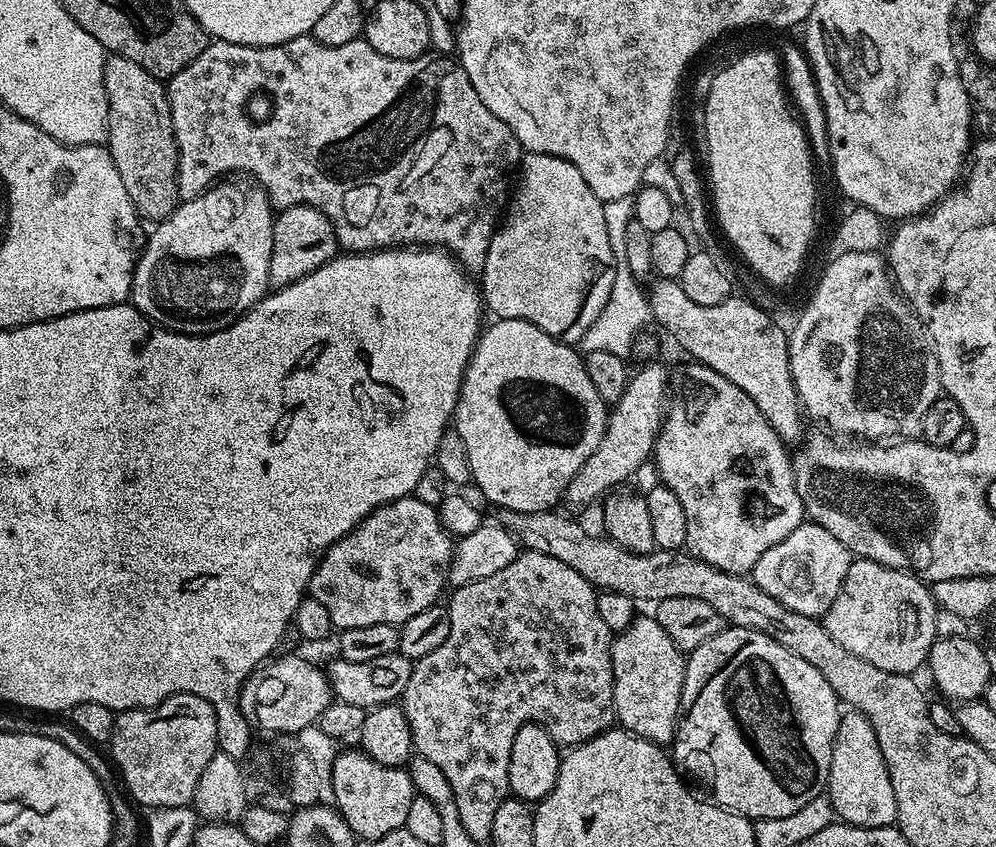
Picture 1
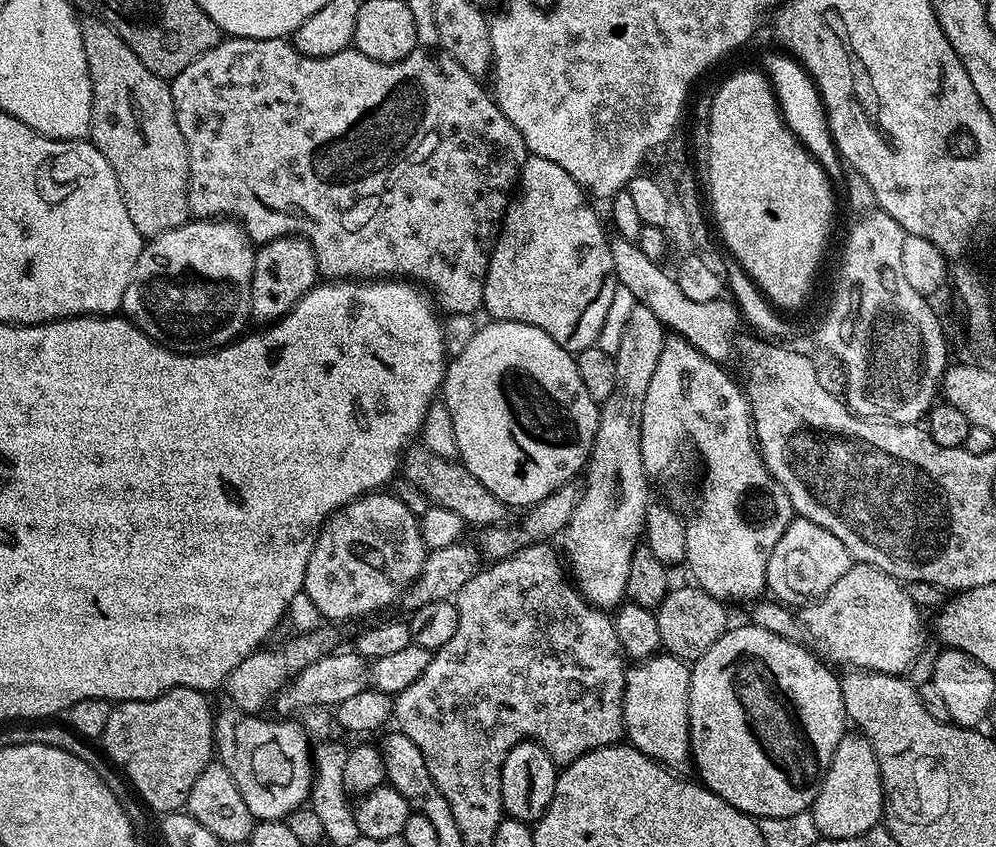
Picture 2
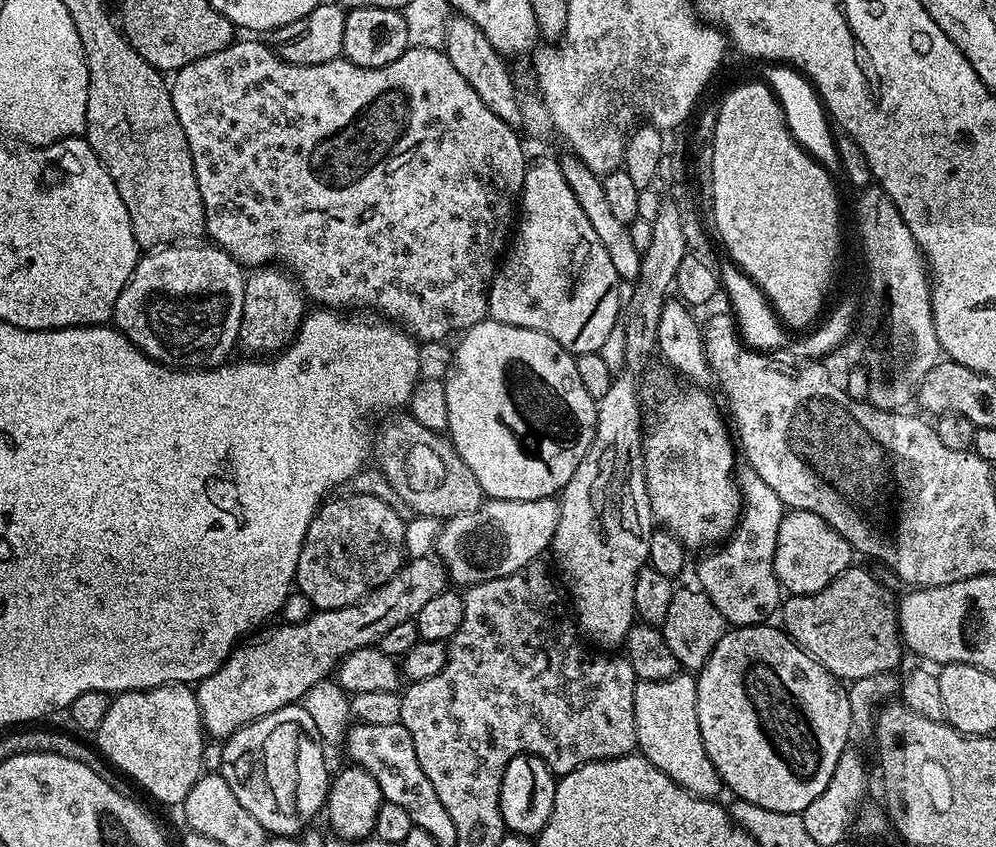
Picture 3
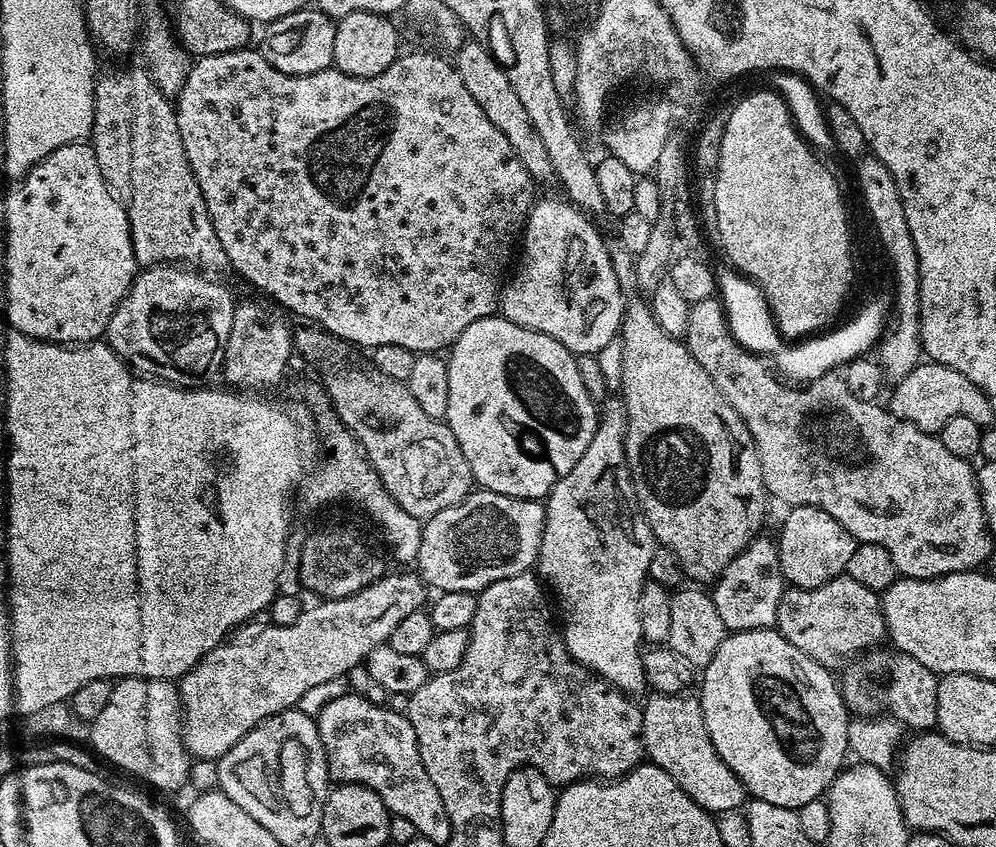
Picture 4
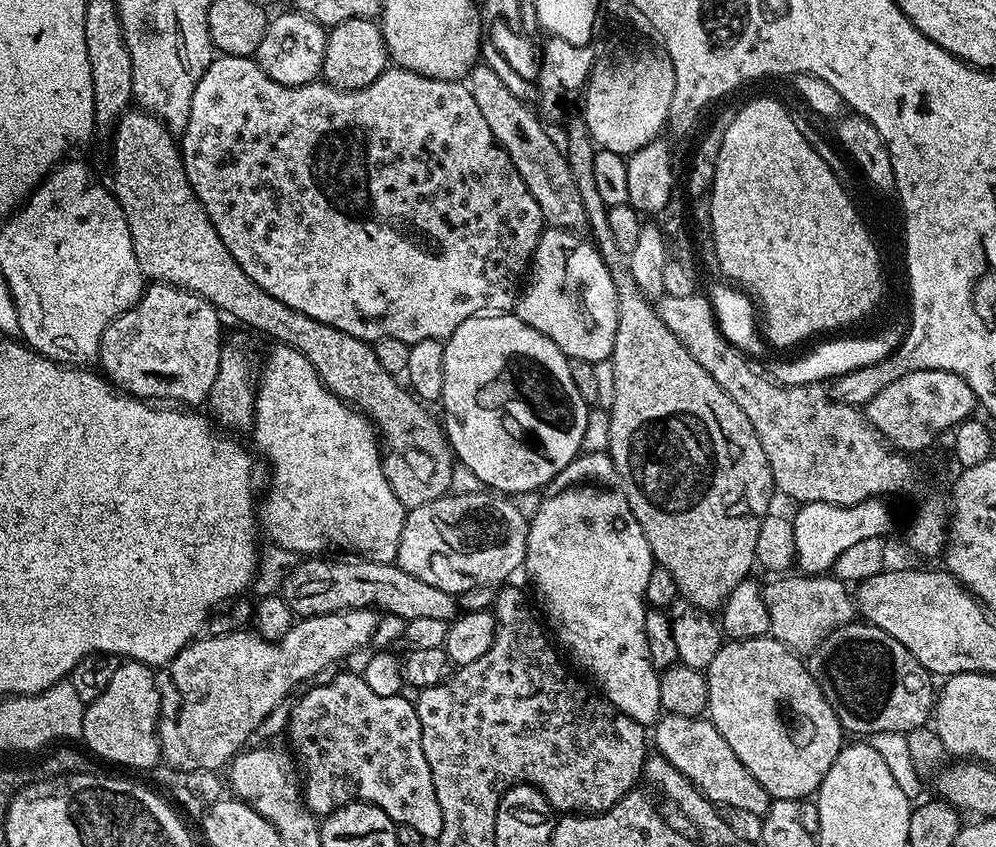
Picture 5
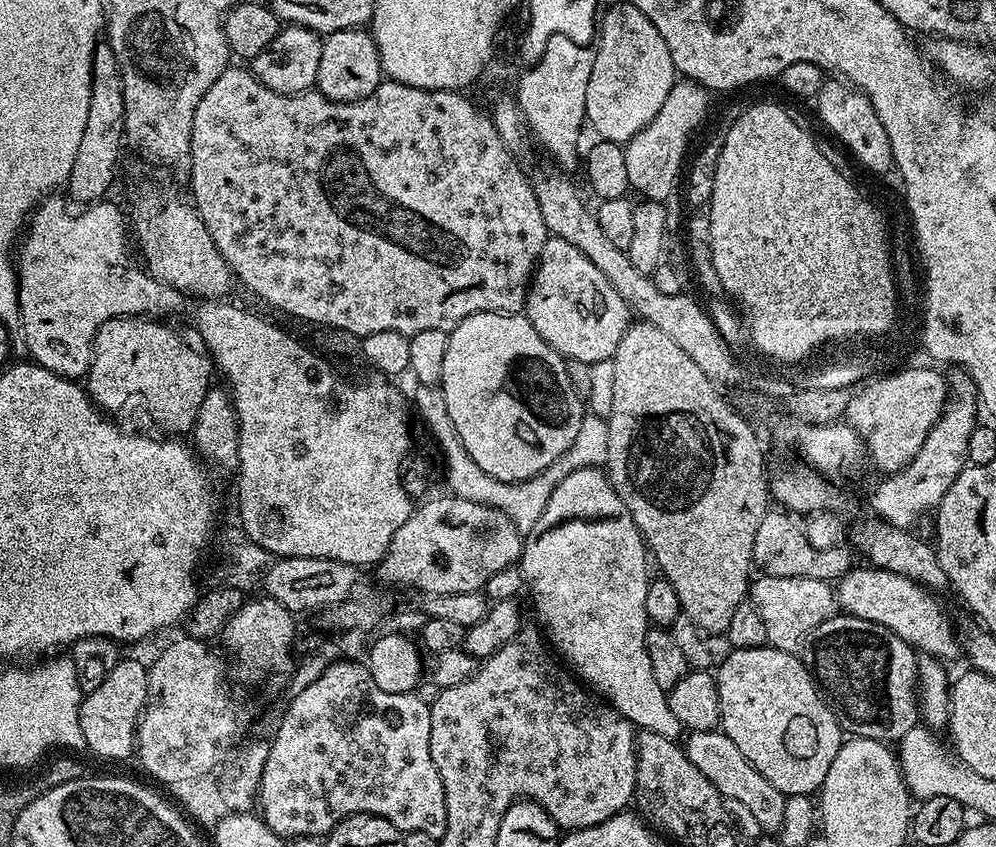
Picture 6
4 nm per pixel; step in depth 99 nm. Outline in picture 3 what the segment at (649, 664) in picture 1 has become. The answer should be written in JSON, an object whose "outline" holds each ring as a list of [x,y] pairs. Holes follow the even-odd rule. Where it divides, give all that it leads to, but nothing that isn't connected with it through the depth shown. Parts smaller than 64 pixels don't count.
{"outline":[[[677,674],[669,680],[639,681],[634,690],[634,720],[639,755],[658,766],[666,778],[696,796],[716,798],[722,792],[720,775],[706,752],[698,726],[695,675]]]}

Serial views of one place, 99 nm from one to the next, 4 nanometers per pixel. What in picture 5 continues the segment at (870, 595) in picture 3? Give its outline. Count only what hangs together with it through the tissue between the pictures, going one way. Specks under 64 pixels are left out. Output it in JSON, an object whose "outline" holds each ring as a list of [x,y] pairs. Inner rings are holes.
{"outline":[[[784,574],[763,585],[766,614],[770,614],[770,635],[797,654],[811,654],[835,628],[853,623],[858,609],[849,585],[832,574]]]}

